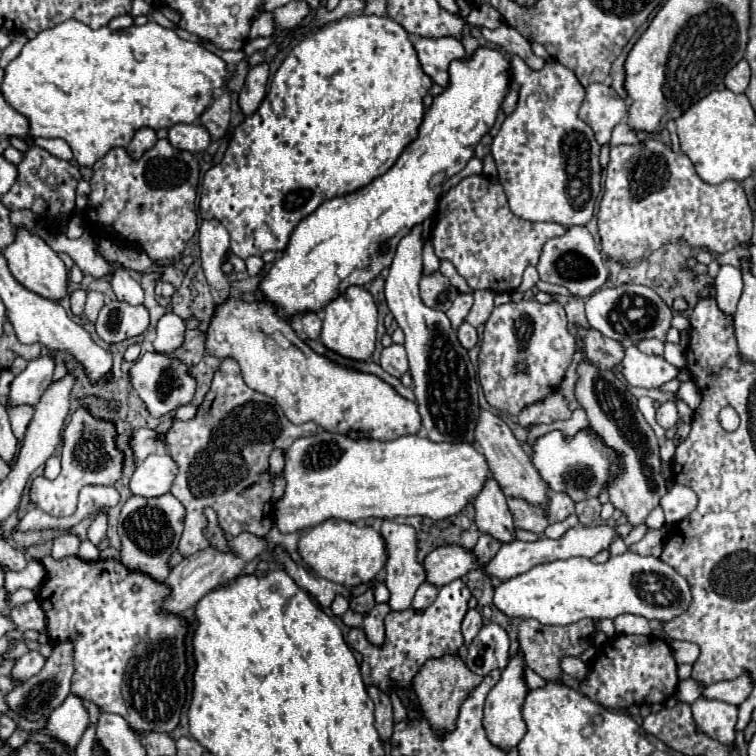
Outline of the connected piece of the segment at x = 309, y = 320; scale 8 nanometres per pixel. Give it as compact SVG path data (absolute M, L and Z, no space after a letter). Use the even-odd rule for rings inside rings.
M309 312L307 316L303 316L303 330L305 330L305 334L311 338L311 340L317 340L319 338L319 334L321 334L321 318L319 318L319 314L313 314L313 312Z

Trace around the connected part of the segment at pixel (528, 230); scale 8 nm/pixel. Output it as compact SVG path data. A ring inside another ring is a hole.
M483 174L467 176L457 186L453 186L445 196L439 200L439 208L435 212L435 226L431 232L431 244L439 260L449 260L457 272L467 280L467 284L473 290L491 290L495 294L511 294L519 288L523 272L527 266L535 266L539 262L543 244L551 240L553 236L563 236L567 228L561 224L549 224L549 222L527 222L517 216L513 216L505 190L501 186L499 178L487 178Z

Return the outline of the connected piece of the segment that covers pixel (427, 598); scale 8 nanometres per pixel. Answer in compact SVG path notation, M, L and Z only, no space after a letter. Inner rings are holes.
M421 584L419 588L417 588L417 592L415 592L415 598L413 598L413 608L415 610L425 610L425 608L429 608L431 604L433 604L433 600L435 600L435 596L437 596L437 588L435 586L431 586L431 584Z

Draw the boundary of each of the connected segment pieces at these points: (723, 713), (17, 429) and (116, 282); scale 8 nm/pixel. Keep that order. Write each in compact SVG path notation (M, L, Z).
M701 696L693 702L691 708L701 732L707 732L707 736L723 744L731 744L735 740L735 724L739 714L737 706L727 704L723 700L709 700Z
M17 406L17 408L9 408L7 412L9 412L13 434L17 436L19 446L21 446L23 440L25 440L25 430L27 430L27 426L31 422L31 416L33 416L33 408L31 406Z
M111 262L111 288L117 296L117 300L129 302L129 304L143 304L143 288L141 284L135 280L135 276L121 266L119 262Z

